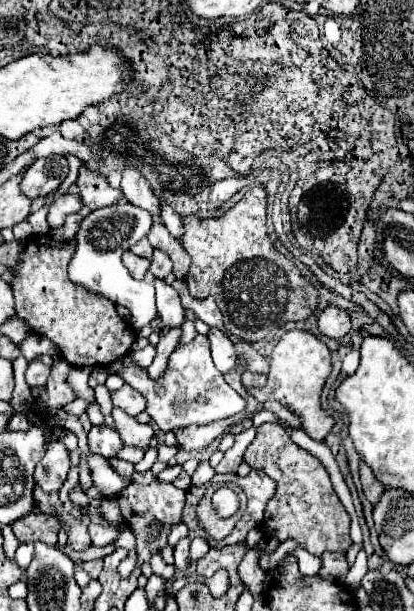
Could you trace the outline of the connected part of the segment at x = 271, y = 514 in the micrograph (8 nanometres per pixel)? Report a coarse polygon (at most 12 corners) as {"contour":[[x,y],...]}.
{"contour":[[265,423],[243,459],[277,483],[263,537],[347,553],[351,519],[315,455]]}

